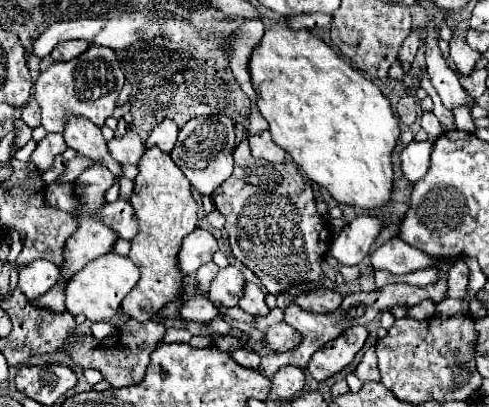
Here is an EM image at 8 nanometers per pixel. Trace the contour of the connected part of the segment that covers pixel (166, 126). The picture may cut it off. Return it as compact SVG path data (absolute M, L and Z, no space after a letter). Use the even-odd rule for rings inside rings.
M163 119L151 133L149 133L149 139L145 143L145 147L159 147L161 151L165 153L171 153L173 145L175 145L175 139L177 139L177 125L171 121L171 119Z

